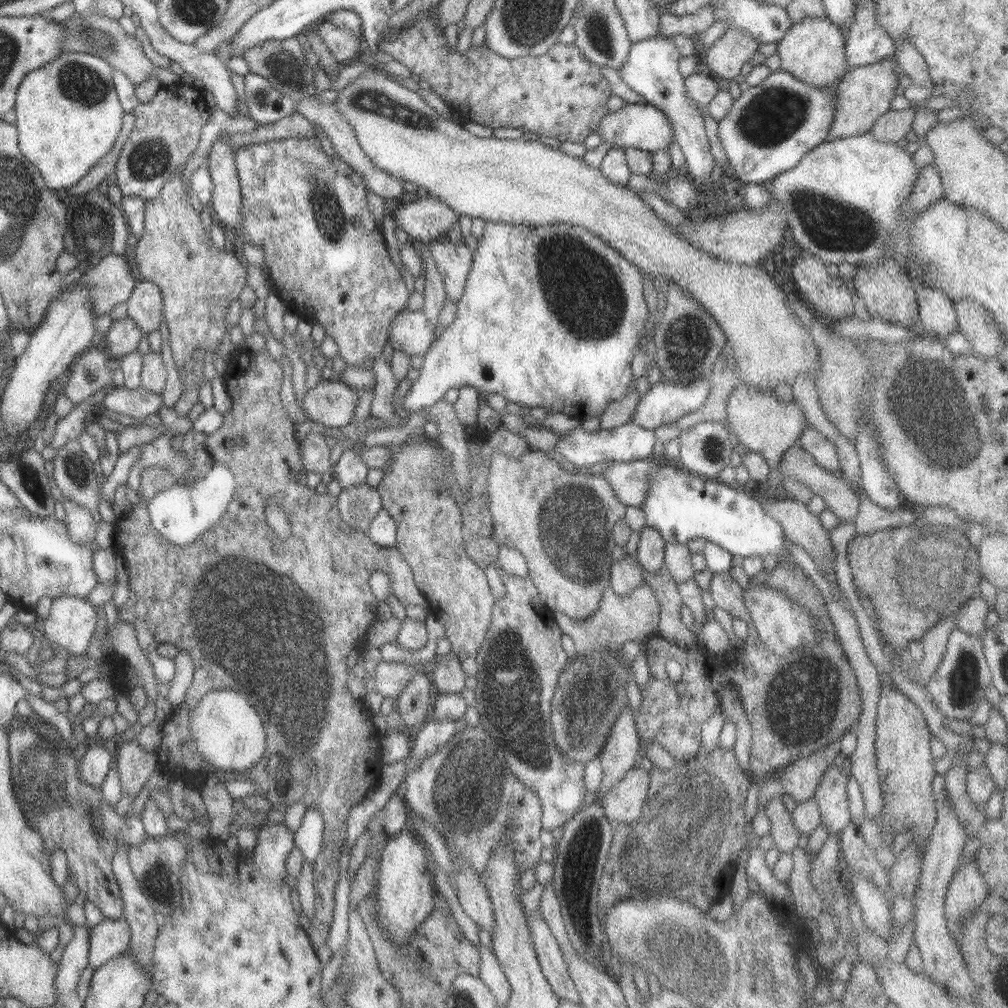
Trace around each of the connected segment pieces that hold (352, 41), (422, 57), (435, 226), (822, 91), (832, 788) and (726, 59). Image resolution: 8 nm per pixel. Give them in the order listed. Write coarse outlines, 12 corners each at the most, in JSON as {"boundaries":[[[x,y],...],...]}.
{"boundaries":[[[329,22],[312,29],[337,63],[364,55],[362,36]],[[435,16],[378,50],[463,122],[581,144],[611,96],[577,47],[450,51]],[[438,198],[401,204],[393,220],[410,242],[444,238],[458,217]],[[773,71],[717,121],[758,185],[826,140],[835,84]],[[830,766],[815,787],[820,824],[838,833],[850,823],[846,776]],[[727,29],[702,53],[714,78],[732,79],[759,42]]]}

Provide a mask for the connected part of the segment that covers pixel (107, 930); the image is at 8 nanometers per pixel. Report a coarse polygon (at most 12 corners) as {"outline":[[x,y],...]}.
{"outline":[[104,918],[89,931],[87,966],[94,971],[125,953],[125,919]]}

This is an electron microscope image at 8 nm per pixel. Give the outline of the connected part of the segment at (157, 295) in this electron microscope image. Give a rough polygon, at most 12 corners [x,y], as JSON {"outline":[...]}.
{"outline":[[140,280],[124,302],[125,316],[147,335],[158,330],[162,294]]}

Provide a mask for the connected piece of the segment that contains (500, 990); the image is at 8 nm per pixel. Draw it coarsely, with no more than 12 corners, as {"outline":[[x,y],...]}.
{"outline":[[479,946],[476,978],[505,1007],[510,987],[492,950]]}

